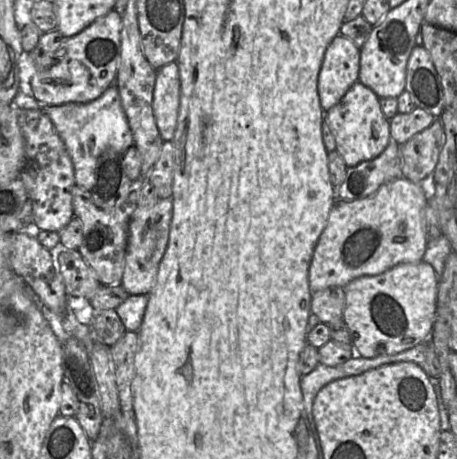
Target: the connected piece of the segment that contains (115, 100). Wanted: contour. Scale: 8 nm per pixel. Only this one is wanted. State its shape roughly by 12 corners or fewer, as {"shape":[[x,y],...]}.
{"shape":[[115,84],[87,103],[42,107],[18,92],[18,109],[42,109],[73,162],[75,185],[94,187],[105,150],[133,134]]}

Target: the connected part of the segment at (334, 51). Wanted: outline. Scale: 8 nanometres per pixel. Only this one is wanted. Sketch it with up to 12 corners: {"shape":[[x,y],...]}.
{"shape":[[338,34],[327,46],[318,95],[327,112],[358,81],[360,49]]}

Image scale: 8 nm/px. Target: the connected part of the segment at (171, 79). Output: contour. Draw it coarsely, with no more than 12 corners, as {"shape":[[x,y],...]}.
{"shape":[[177,62],[156,72],[152,109],[163,141],[178,120]]}

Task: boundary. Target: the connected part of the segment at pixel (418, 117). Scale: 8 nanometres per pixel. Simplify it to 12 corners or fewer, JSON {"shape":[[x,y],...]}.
{"shape":[[415,107],[390,119],[400,145],[429,127],[435,117]]}

